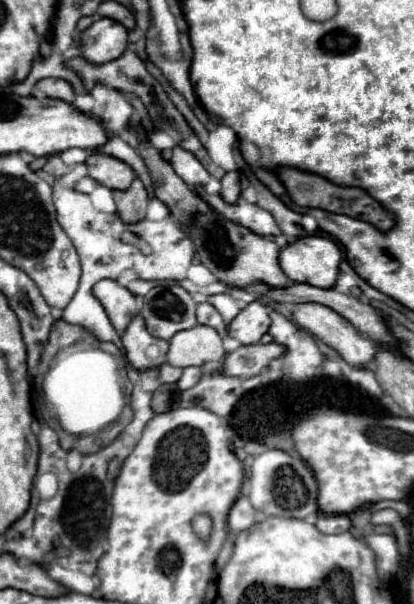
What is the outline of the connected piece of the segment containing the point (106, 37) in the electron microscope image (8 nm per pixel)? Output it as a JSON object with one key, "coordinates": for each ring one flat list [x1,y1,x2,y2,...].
{"coordinates":[[97,19,81,37,81,57,93,65,117,59,127,49,127,29,111,19]]}

